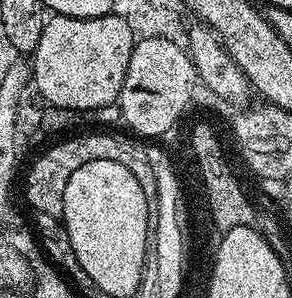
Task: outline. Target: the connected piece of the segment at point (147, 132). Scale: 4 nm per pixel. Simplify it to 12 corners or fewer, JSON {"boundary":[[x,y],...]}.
{"boundary":[[135,43],[121,119],[162,136],[191,107],[194,63],[181,43]]}

